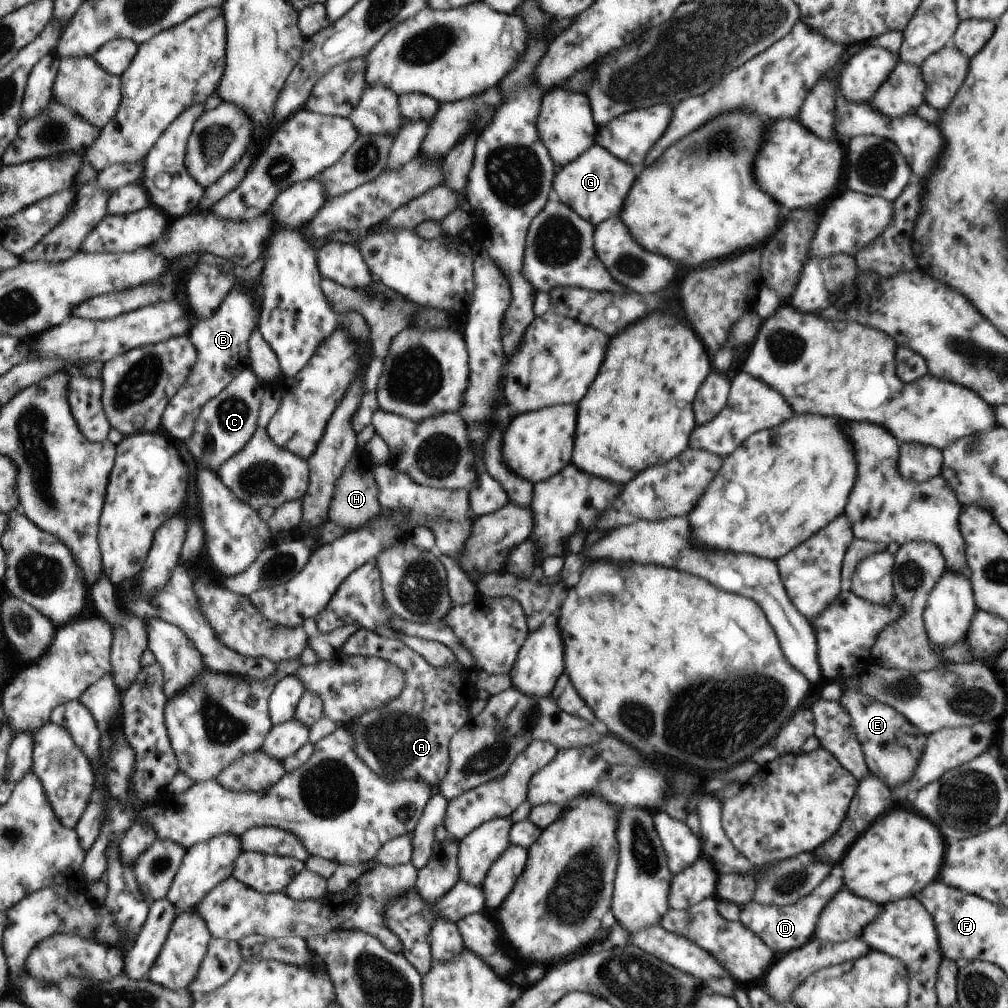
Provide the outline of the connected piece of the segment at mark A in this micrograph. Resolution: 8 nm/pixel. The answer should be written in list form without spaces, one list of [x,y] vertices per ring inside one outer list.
[[[357,629],[355,633],[352,633],[345,642],[344,648],[346,652],[379,655],[383,659],[401,666],[405,672],[404,688],[396,698],[380,708],[364,712],[350,724],[342,725],[347,726],[354,737],[355,753],[379,777],[386,778],[390,782],[406,778],[408,781],[423,780],[430,787],[439,786],[439,782],[446,776],[450,762],[450,739],[470,720],[469,708],[476,698],[477,688],[467,676],[467,669],[464,668],[464,673],[462,673],[463,666],[460,663],[454,663],[447,667],[432,666],[400,639],[386,638],[366,629]]]

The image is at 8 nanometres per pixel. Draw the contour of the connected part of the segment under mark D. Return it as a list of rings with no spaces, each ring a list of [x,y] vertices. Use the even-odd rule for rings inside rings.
[[[829,874],[809,895],[797,900],[794,904],[784,906],[765,905],[752,900],[741,905],[739,921],[746,928],[750,928],[758,938],[762,938],[777,957],[783,956],[794,949],[799,949],[813,937],[819,914],[826,903],[842,887],[844,887],[842,878],[836,878],[836,876]]]

